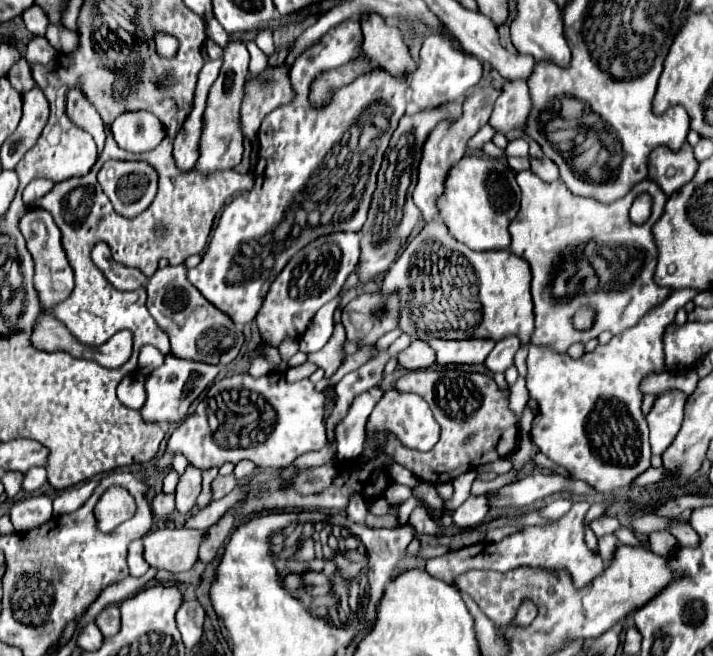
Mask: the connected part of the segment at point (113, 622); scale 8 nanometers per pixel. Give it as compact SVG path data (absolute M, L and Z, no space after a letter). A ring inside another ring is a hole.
M112 604L112 606L104 608L100 612L100 616L96 618L96 626L104 634L104 638L110 638L110 636L118 634L118 630L120 630L120 610L118 610L118 604Z

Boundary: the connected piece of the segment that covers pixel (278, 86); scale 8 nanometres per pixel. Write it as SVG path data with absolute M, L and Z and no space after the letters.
M284 66L272 68L272 78L266 80L266 84L264 82L252 84L252 80L248 78L246 96L244 96L242 110L240 110L244 136L256 138L262 118L270 114L274 108L288 104L292 98L294 98L294 92L290 88L290 78Z

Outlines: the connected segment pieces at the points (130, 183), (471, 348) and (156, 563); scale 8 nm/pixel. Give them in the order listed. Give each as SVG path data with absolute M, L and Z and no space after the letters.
M108 160L98 172L98 182L114 210L126 218L134 218L152 204L158 174L148 162Z
M484 338L430 342L430 346L436 350L438 364L482 364L494 348L494 344L494 340Z
M156 528L150 530L144 538L144 560L156 570L168 572L184 572L194 566L198 560L198 548L204 540L206 530L192 530L192 528Z

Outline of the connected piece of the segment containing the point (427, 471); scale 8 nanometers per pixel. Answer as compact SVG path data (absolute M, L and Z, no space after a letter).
M416 370L416 372L408 372L404 374L398 382L396 388L400 392L416 392L420 394L432 414L436 416L436 422L442 428L442 436L438 440L438 444L430 450L430 452L416 452L416 450L408 450L404 446L400 446L394 438L390 438L390 444L386 446L386 452L404 468L408 468L410 472L414 472L418 478L422 478L424 482L430 484L442 484L442 482L450 482L454 478L458 478L460 474L478 468L480 464L486 462L494 462L496 458L504 458L508 456L514 448L516 448L516 440L518 440L518 424L516 424L516 416L510 412L508 408L508 392L498 390L496 382L492 380L492 376L486 374L476 374L476 372L462 372L462 370Z

